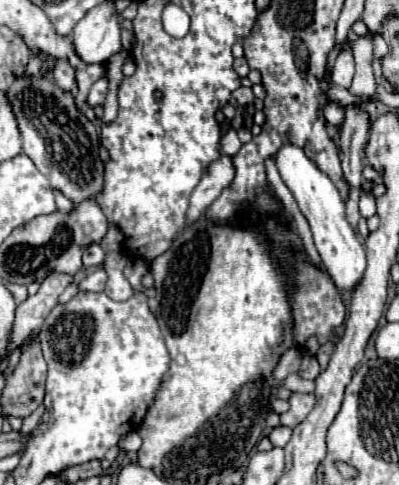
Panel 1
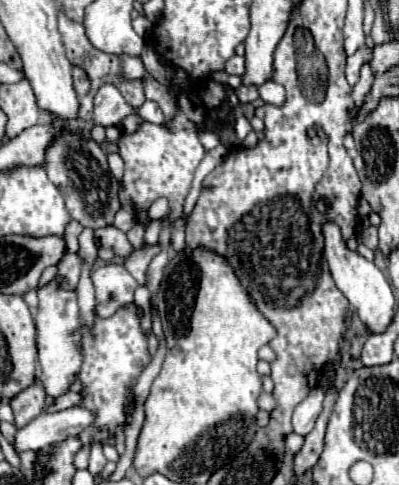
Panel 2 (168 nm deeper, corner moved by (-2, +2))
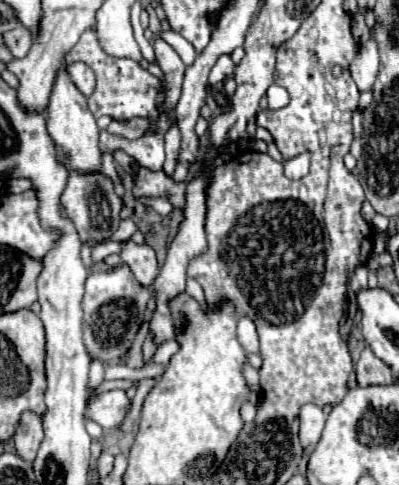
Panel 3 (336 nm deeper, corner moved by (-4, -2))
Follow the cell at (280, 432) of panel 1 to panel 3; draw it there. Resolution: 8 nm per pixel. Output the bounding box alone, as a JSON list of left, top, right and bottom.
[300,405,326,447]

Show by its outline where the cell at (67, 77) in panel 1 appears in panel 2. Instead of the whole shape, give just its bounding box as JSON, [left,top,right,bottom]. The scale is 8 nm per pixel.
[72,67,90,97]

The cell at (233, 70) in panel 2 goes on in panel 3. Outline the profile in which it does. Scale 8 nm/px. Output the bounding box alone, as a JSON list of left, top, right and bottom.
[206,55,236,89]

